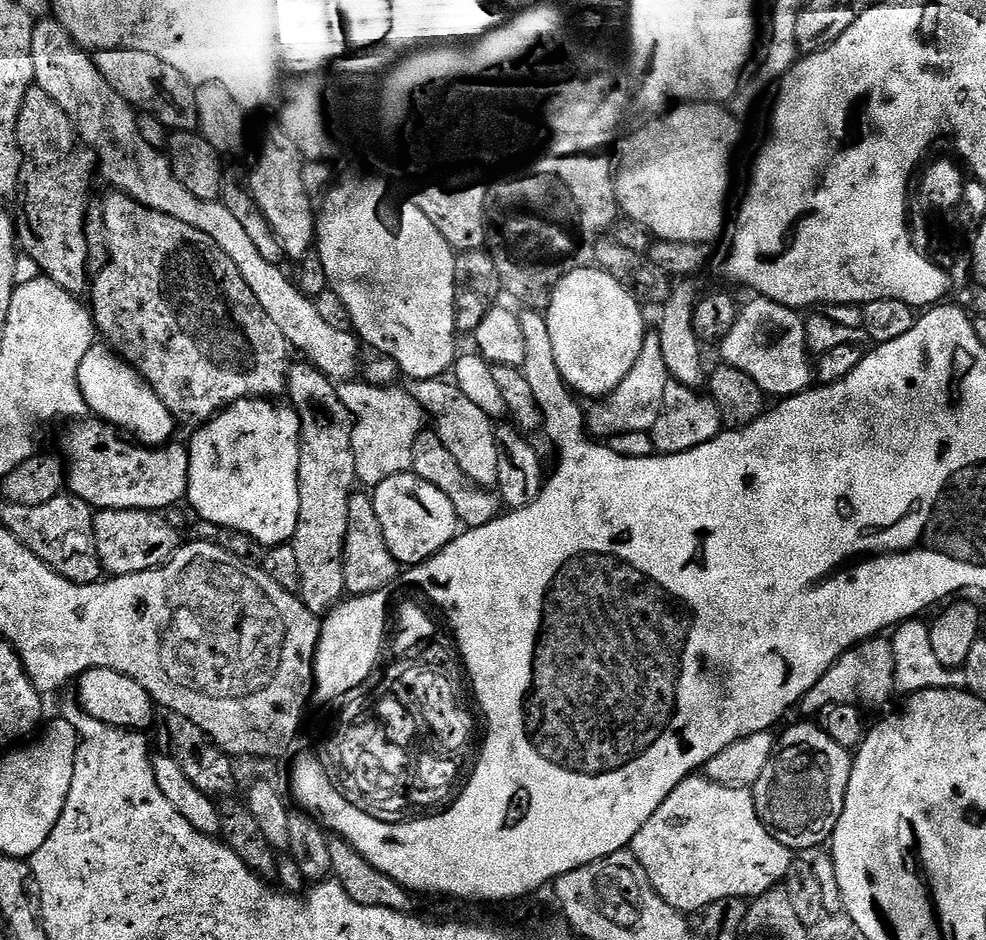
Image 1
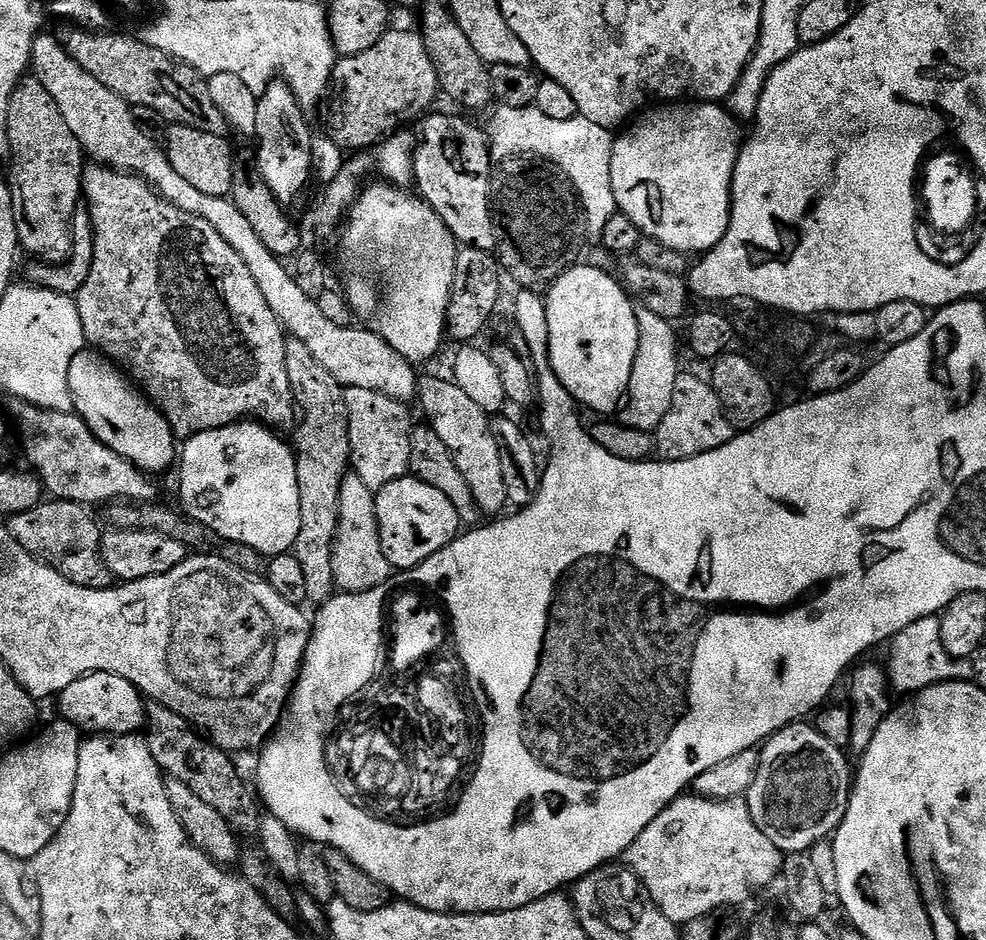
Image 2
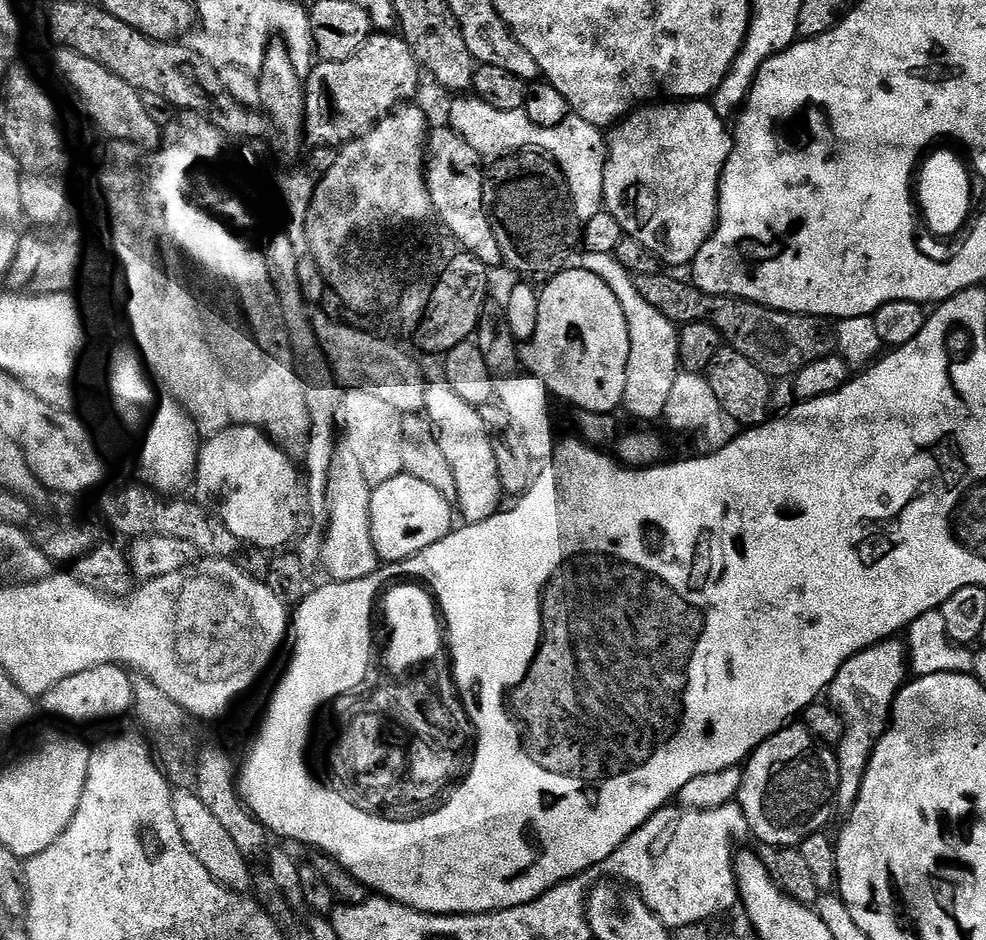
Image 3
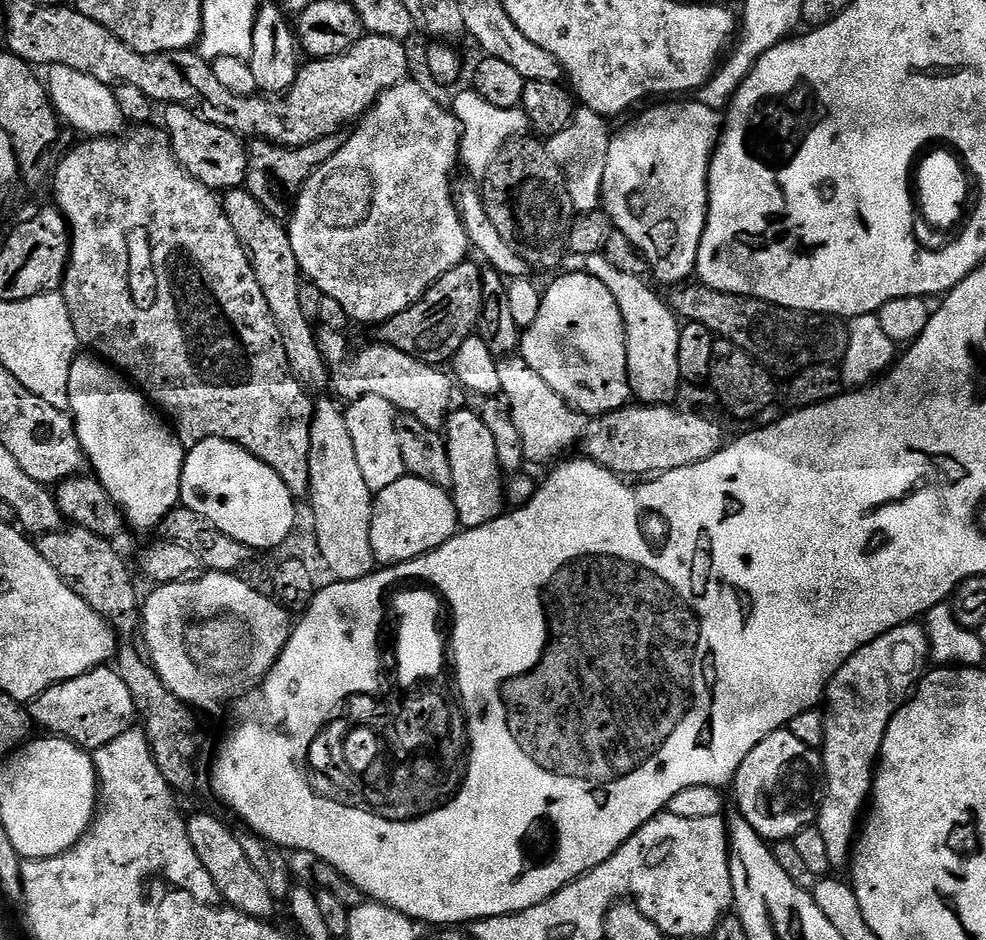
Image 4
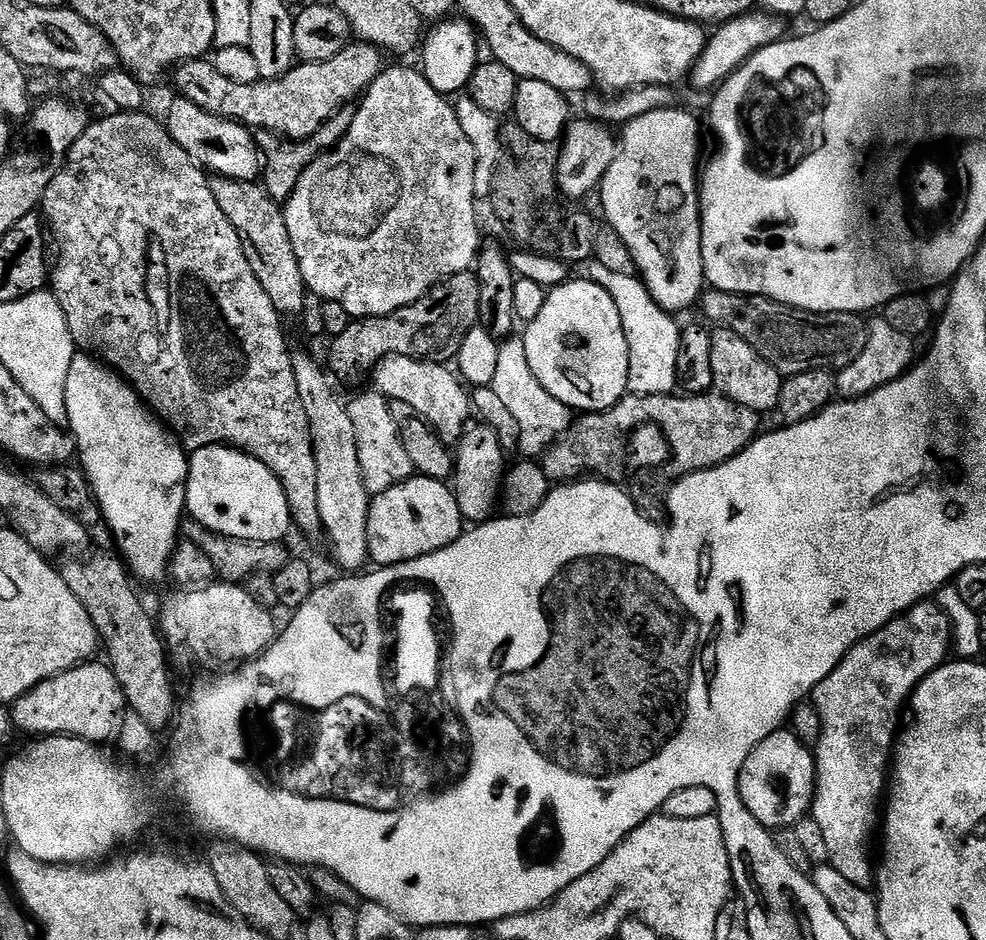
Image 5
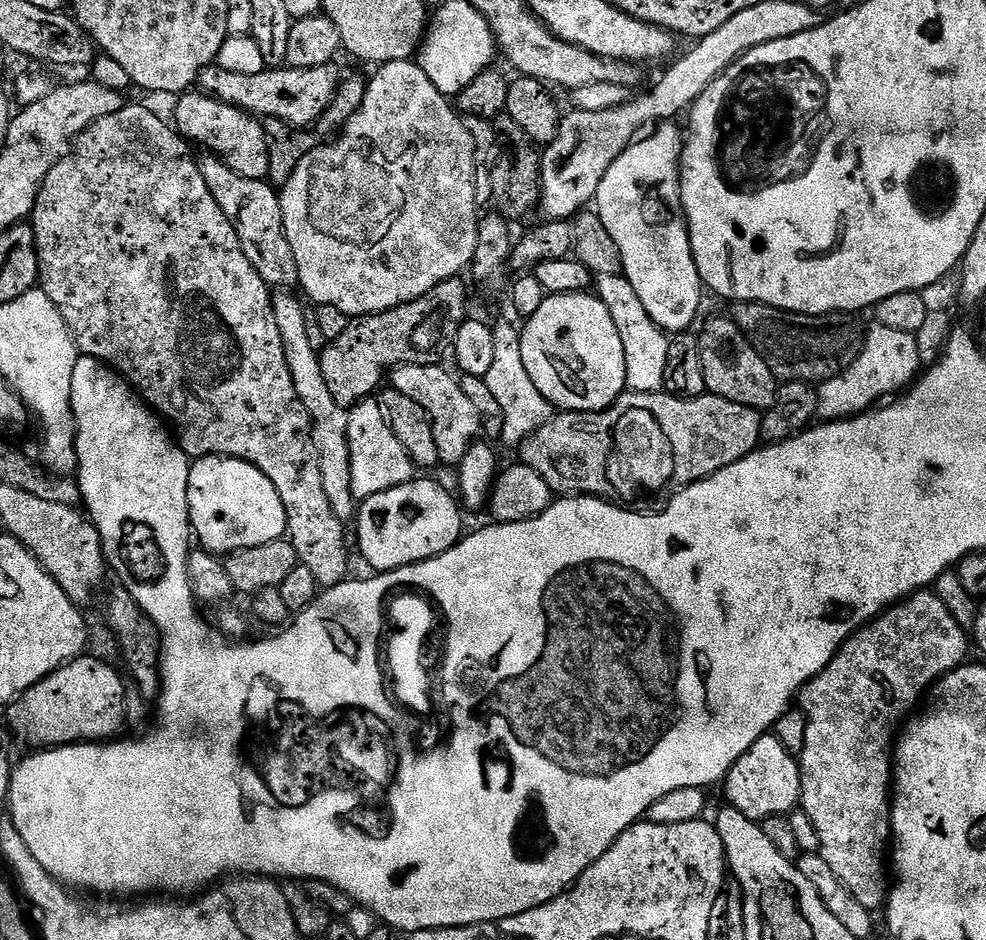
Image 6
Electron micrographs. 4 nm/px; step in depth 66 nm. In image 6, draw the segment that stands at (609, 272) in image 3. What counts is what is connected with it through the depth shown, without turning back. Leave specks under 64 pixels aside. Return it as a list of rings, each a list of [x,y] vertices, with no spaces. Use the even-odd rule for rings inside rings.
[[[597,276],[594,280],[595,295],[610,310],[614,326],[618,326],[618,338],[622,338],[622,350],[626,350],[626,382],[629,392],[658,392],[664,387],[666,378],[666,354],[668,353],[669,333],[662,331],[646,314],[642,298],[634,294],[634,286],[623,276]]]

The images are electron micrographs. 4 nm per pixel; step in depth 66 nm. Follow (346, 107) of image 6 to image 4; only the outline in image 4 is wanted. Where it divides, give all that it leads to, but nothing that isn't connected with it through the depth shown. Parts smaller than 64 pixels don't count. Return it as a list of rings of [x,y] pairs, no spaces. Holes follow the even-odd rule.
[[[343,131],[330,134],[326,138],[318,138],[318,142],[310,142],[301,148],[286,148],[283,144],[273,144],[270,140],[253,139],[248,149],[248,193],[277,218],[291,217],[293,205],[304,184],[322,165],[330,162],[338,150],[342,150],[346,139]]]

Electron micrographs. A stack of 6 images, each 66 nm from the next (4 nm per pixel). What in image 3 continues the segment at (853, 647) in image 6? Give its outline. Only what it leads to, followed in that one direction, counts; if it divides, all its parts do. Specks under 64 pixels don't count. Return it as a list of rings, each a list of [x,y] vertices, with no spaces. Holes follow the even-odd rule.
[[[889,638],[850,657],[828,686],[827,699],[844,724],[840,743],[834,748],[840,779],[840,784],[836,787],[836,804],[844,807],[844,810],[851,809],[852,803],[858,798],[868,759],[872,757],[876,744],[888,729],[892,703],[896,701],[896,695],[909,676],[910,665],[905,641]]]

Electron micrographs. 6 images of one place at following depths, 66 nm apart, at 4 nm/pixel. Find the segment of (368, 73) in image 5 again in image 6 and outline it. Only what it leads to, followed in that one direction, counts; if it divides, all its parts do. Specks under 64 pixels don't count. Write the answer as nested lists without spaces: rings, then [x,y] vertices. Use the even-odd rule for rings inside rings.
[[[339,63],[323,64],[313,68],[265,68],[262,74],[237,74],[222,70],[219,64],[202,70],[198,81],[199,91],[218,102],[241,108],[257,118],[278,118],[293,128],[311,128],[316,119],[330,106],[340,88],[342,71]]]

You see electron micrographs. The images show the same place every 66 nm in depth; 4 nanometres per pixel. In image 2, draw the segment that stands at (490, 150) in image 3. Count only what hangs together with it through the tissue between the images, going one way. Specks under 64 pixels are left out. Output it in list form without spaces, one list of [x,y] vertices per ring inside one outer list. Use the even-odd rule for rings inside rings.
[[[496,106],[491,109],[491,112],[492,117],[488,120],[488,128],[486,127],[486,141],[493,161],[508,160],[511,156],[545,156],[549,160],[545,161],[553,169],[559,170],[565,181],[572,185],[582,209],[587,235],[589,237],[599,237],[608,224],[608,219],[617,215],[618,212],[614,192],[610,186],[613,133],[607,128],[598,126],[598,122],[590,122],[590,118],[579,114],[574,118],[566,118],[562,122],[559,118],[546,118],[534,106],[526,108],[502,108]]]

